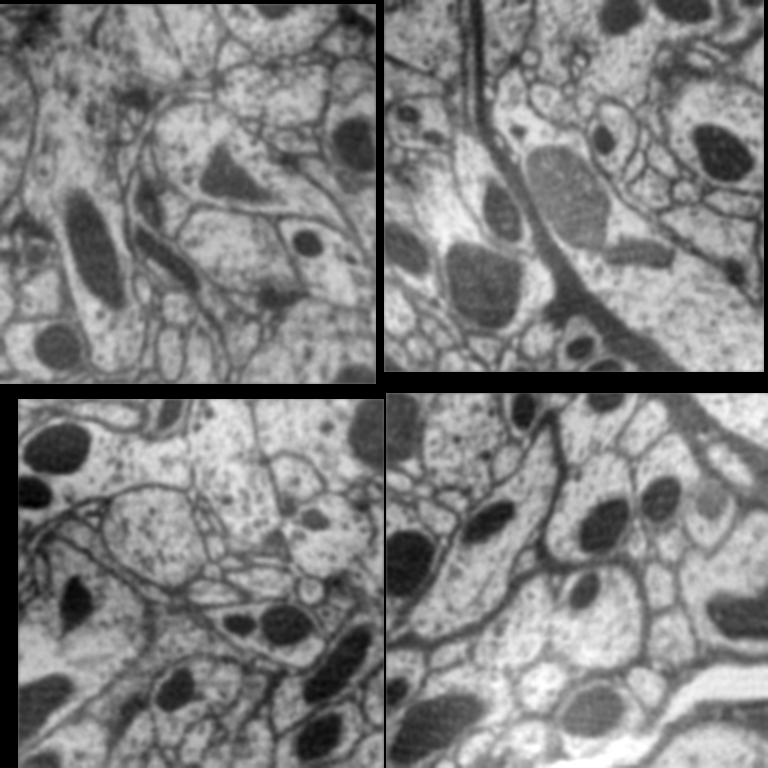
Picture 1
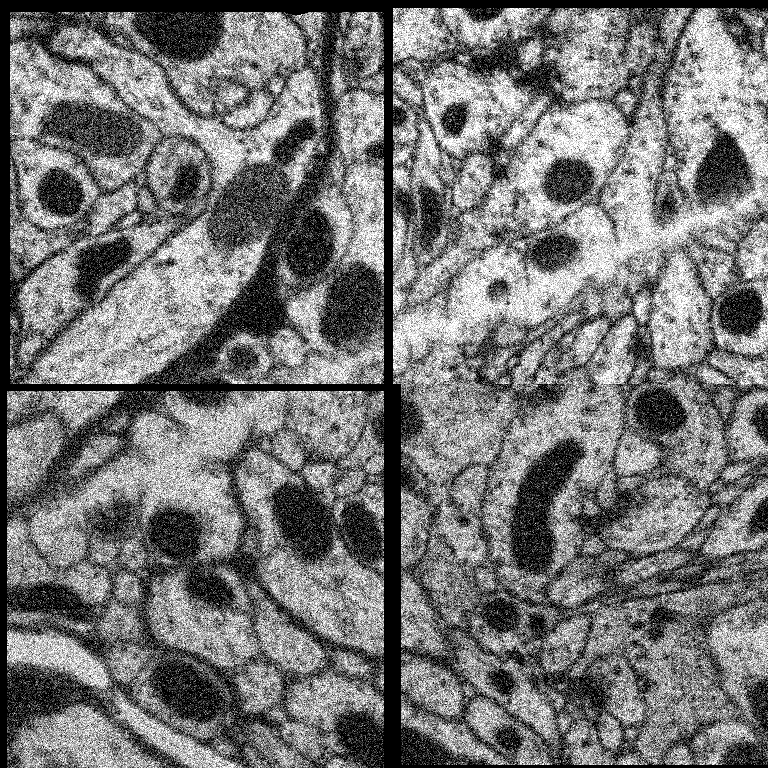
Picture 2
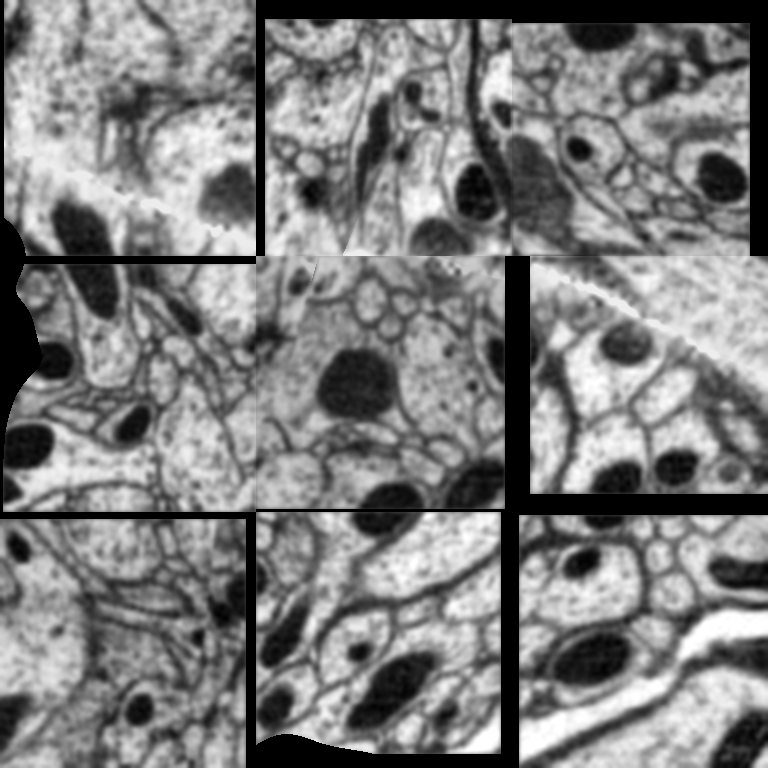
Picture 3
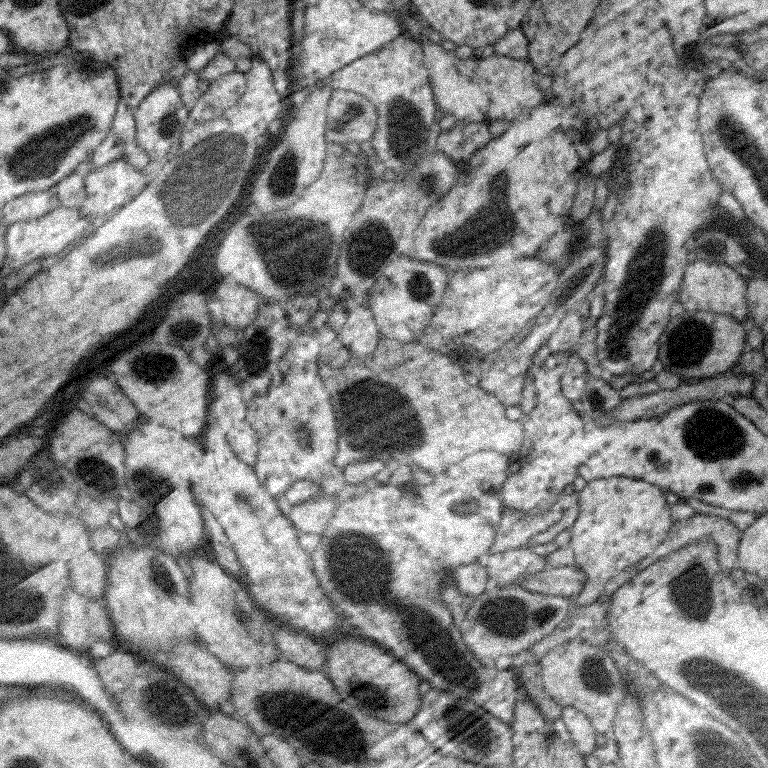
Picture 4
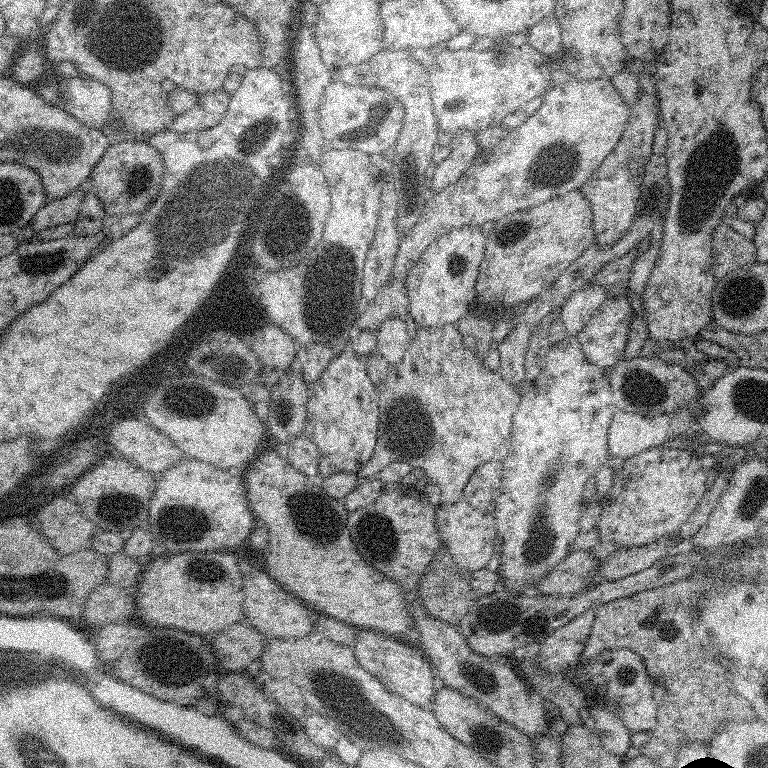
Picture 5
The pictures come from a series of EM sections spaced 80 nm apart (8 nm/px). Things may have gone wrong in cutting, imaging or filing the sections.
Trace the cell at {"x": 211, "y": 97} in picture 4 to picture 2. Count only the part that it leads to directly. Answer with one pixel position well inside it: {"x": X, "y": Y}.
{"x": 254, "y": 110}

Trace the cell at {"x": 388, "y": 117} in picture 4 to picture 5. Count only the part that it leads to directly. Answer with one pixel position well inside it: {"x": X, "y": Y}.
{"x": 392, "y": 70}

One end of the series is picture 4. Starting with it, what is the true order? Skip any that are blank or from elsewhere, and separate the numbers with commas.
4, 1, 3, 5, 2

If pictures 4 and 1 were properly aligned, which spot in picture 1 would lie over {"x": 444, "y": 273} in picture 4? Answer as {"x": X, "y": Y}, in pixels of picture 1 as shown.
{"x": 283, "y": 224}

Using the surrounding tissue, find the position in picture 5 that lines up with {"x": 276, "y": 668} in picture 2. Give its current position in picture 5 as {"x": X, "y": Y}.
{"x": 268, "y": 634}

